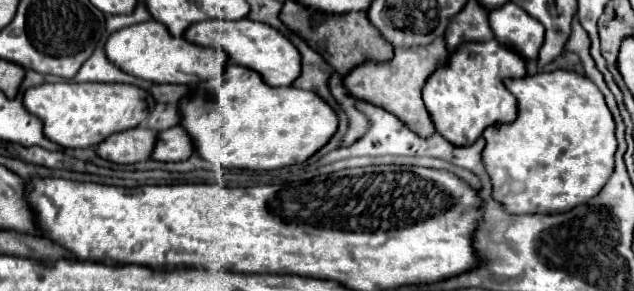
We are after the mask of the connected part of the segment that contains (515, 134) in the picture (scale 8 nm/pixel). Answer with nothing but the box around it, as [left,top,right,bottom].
[482,71,616,215]

